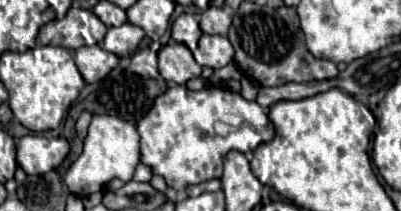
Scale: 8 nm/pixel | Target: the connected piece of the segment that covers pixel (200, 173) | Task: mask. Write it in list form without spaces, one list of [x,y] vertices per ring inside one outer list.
[[[184,85],[168,87],[136,125],[140,133],[140,161],[150,167],[154,175],[162,175],[166,185],[176,191],[218,179],[222,175],[222,157],[226,155],[224,139],[214,129],[218,121],[248,121],[248,125],[258,131],[270,125],[266,111],[256,101],[246,101],[242,95],[224,87],[204,87],[202,91],[190,91]]]

